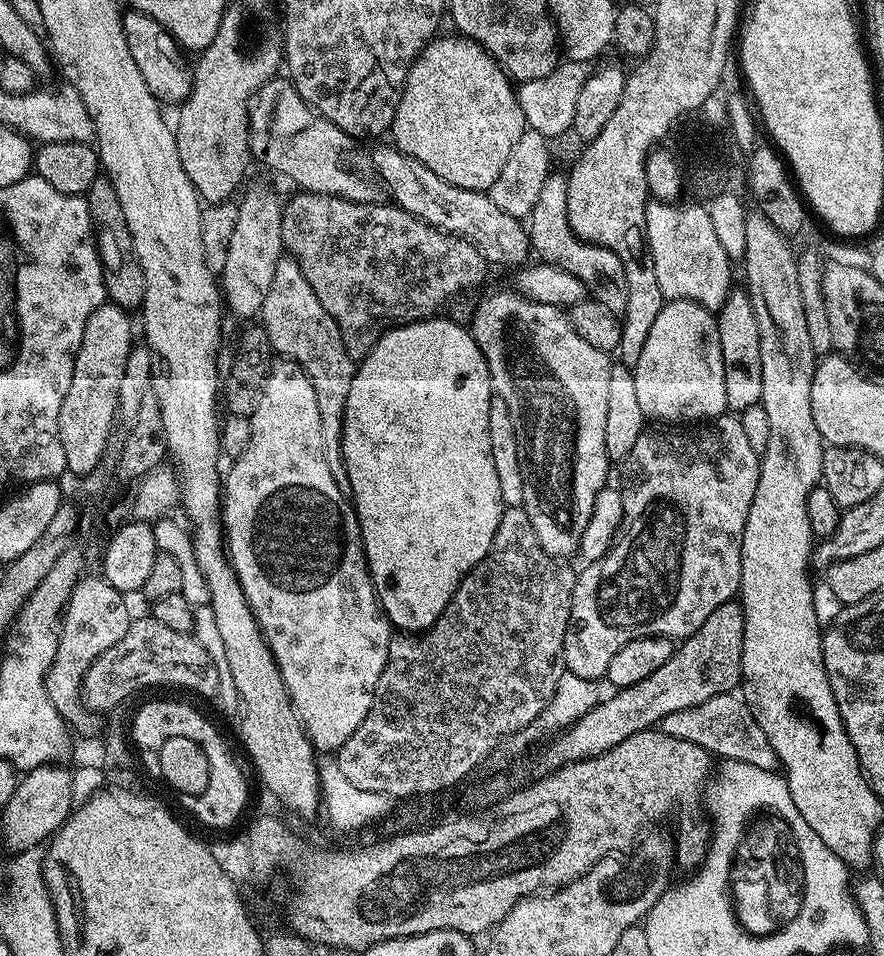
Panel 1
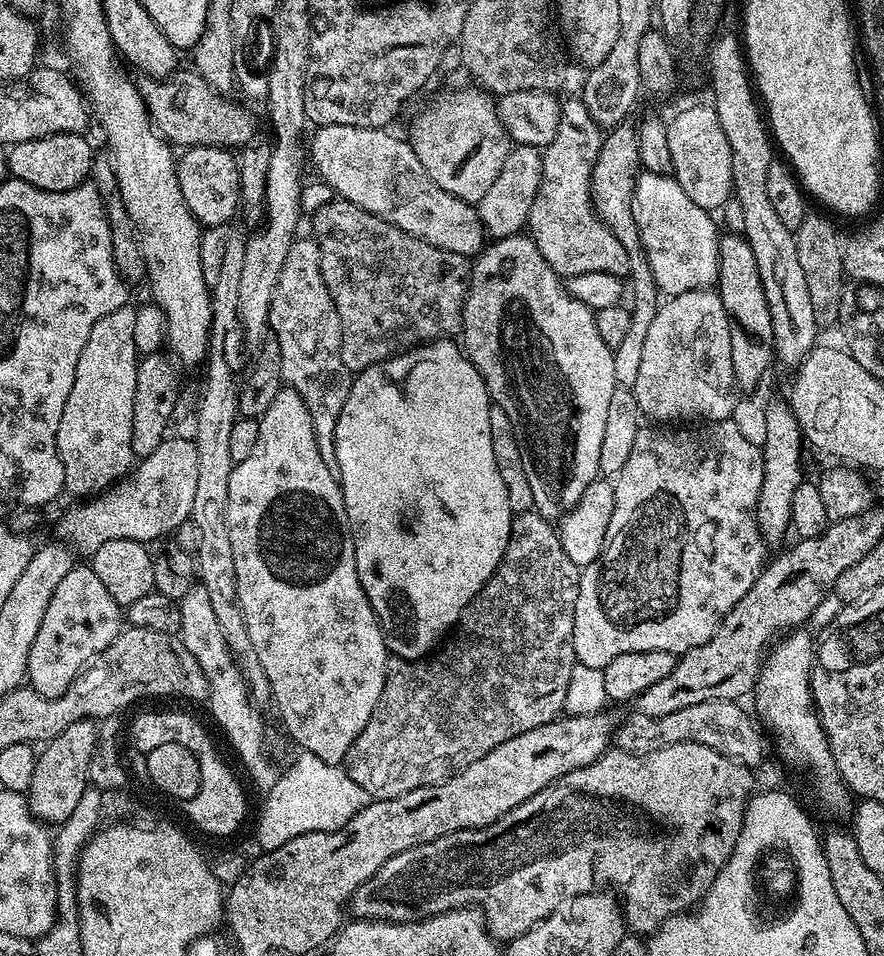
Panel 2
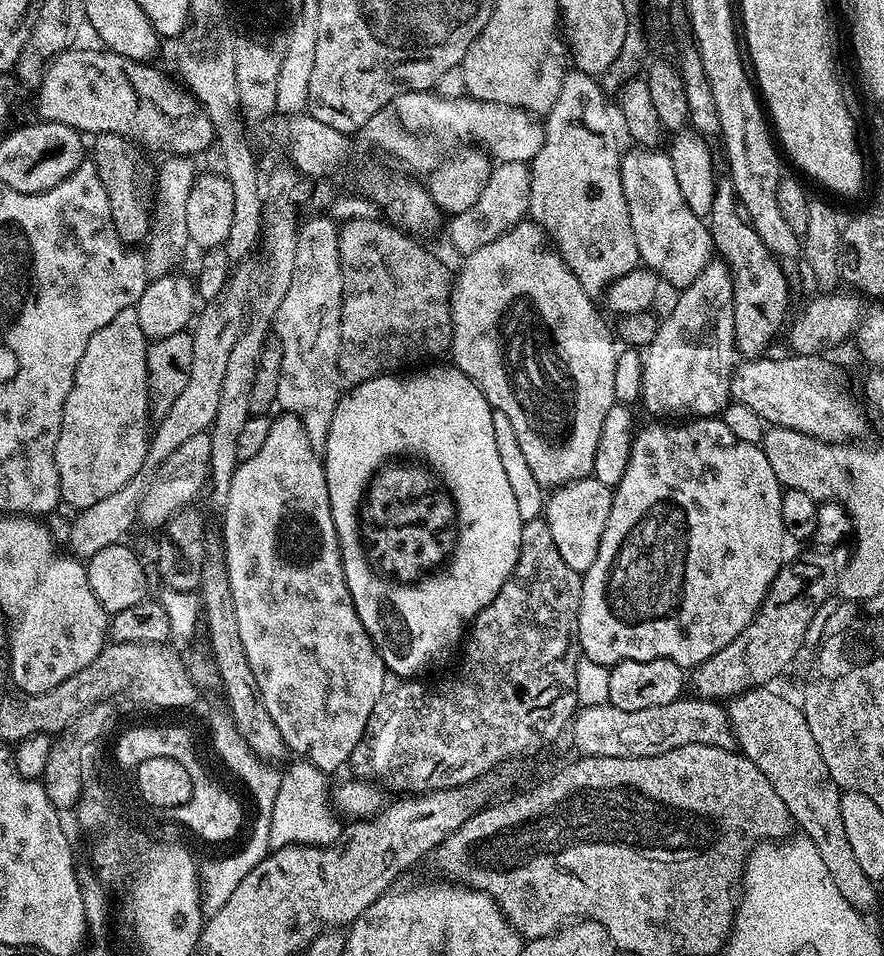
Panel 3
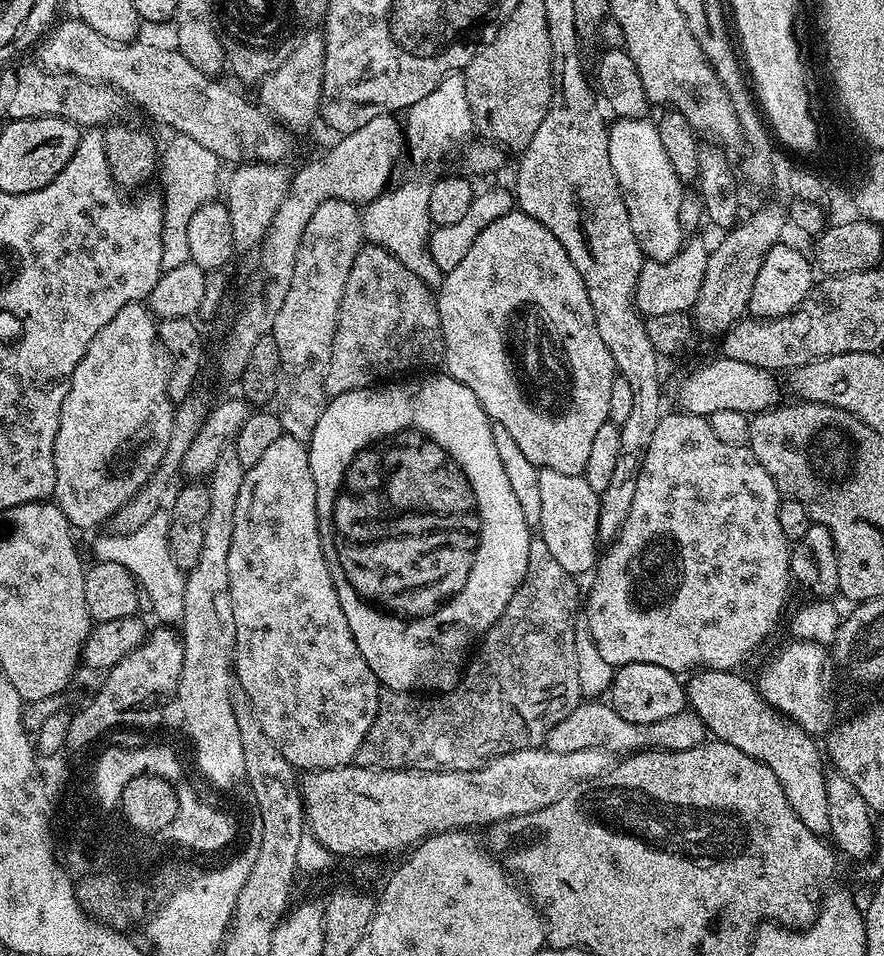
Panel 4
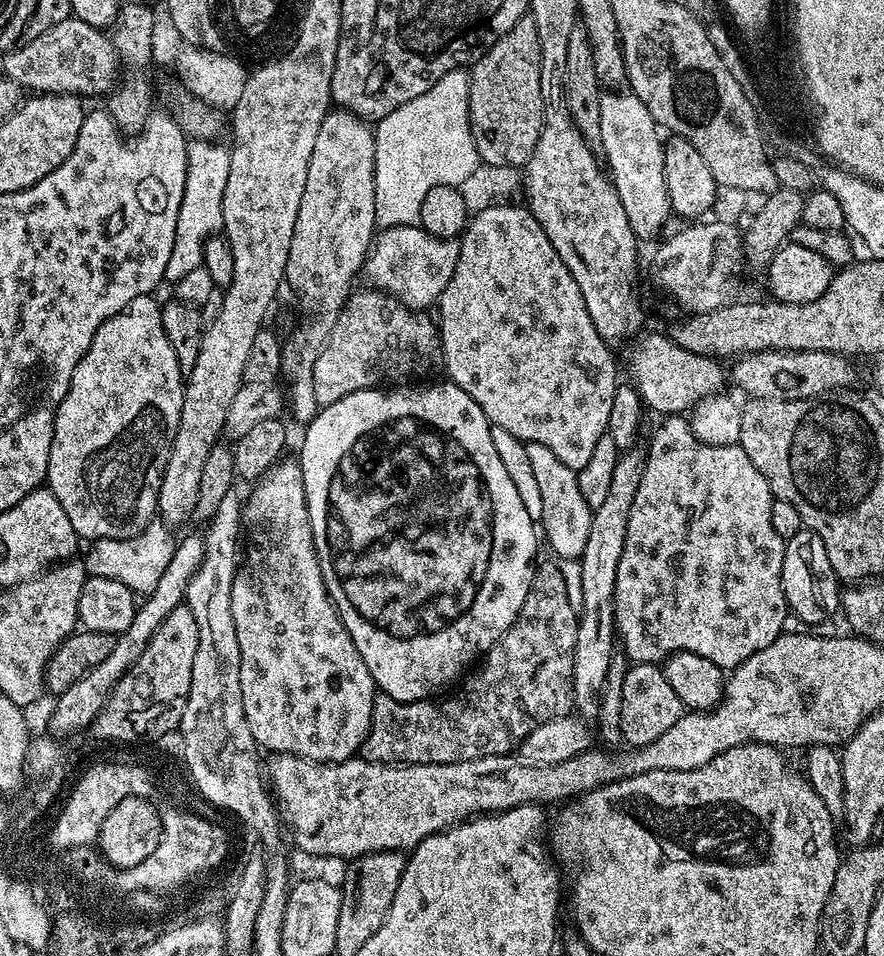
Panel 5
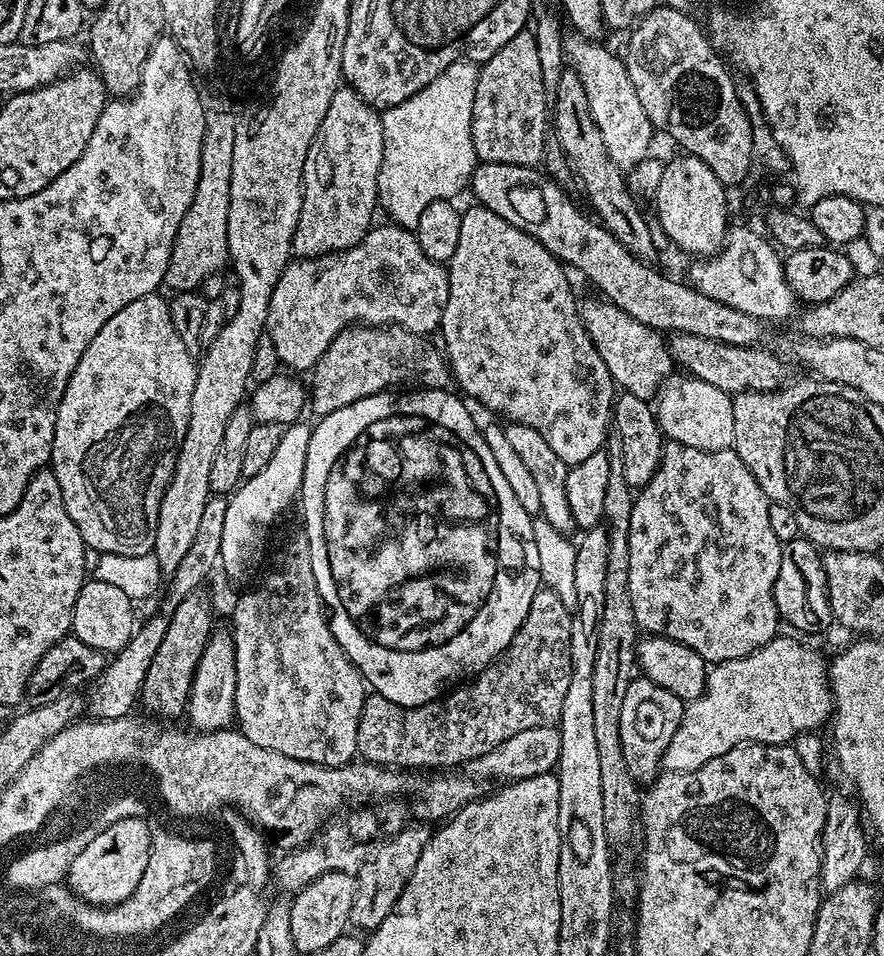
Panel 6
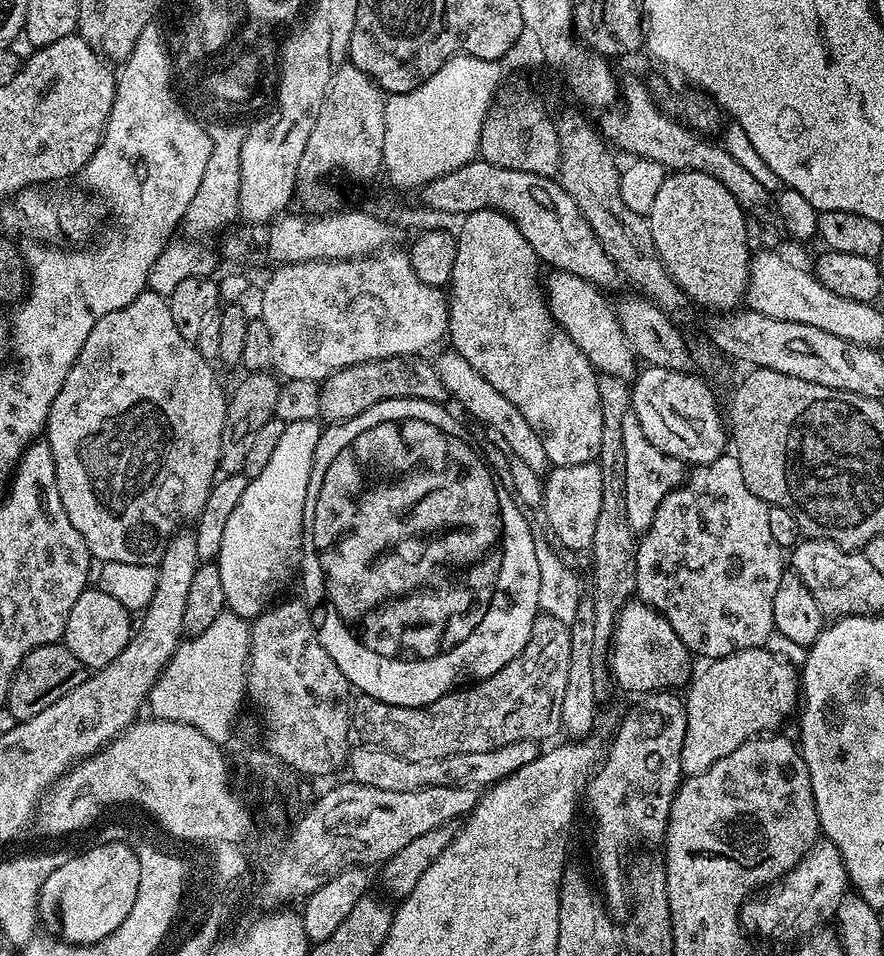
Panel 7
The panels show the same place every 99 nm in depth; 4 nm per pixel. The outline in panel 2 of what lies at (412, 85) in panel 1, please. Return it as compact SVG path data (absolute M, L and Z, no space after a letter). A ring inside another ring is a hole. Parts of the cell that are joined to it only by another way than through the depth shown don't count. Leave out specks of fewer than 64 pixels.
M479 86L456 88L441 100L429 102L412 124L410 143L422 170L446 194L479 205L482 194L490 190L510 147L510 139L497 112L497 101Z

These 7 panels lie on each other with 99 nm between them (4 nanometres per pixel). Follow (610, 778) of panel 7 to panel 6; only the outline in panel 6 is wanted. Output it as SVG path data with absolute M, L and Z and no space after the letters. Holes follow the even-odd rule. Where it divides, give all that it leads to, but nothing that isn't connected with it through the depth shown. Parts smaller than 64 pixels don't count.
M637 675L630 682L626 690L626 699L622 701L622 754L626 754L626 766L630 766L632 777L637 782L651 782L656 779L664 763L666 748L674 738L678 726L682 722L685 701L679 700L670 690L662 690L654 682L650 682L643 676Z

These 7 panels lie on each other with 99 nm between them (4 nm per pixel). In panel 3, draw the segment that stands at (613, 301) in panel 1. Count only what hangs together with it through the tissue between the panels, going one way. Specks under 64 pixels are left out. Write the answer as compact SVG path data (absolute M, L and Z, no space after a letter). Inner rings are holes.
M577 70L564 73L558 102L546 113L543 121L545 140L530 167L530 206L528 216L548 235L560 257L568 263L569 270L589 290L607 289L618 278L630 274L640 264L638 242L634 242L634 226L630 226L630 210L622 190L620 158L622 147L616 141L616 128L612 116L604 105L606 92L597 77Z

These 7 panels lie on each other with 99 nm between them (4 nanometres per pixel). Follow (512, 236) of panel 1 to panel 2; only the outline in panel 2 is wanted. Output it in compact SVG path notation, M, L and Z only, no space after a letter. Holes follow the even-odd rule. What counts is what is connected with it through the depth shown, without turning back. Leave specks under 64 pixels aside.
M325 124L315 129L316 133L312 136L312 148L310 144L310 164L316 167L316 172L333 188L335 195L342 200L349 200L358 206L362 206L362 210L370 210L370 214L374 214L378 218L382 218L386 222L390 222L394 226L398 226L398 230L402 230L406 234L410 234L414 238L422 238L426 242L430 242L430 246L441 248L442 250L450 250L454 254L462 254L469 258L475 257L484 251L486 247L486 233L484 223L480 221L479 211L473 205L467 204L462 198L454 198L454 194L446 194L446 190L442 190L438 186L438 182L434 182L426 174L426 170L422 170L422 162L418 162L418 154L414 154L411 143L407 139L404 140L400 136L395 136L392 130L388 128L363 128L362 126L338 126L337 124Z

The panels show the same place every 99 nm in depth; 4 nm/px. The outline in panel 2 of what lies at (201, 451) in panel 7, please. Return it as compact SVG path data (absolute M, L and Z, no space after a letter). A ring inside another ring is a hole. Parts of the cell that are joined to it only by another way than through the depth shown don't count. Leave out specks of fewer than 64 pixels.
M125 306L98 318L86 346L82 346L82 358L78 358L78 370L74 370L74 387L66 406L62 406L62 422L58 422L56 452L62 458L64 492L76 498L95 498L108 491L117 480L124 479L134 464L132 455L132 427L134 426L134 386L138 353L134 346L134 314L136 308Z

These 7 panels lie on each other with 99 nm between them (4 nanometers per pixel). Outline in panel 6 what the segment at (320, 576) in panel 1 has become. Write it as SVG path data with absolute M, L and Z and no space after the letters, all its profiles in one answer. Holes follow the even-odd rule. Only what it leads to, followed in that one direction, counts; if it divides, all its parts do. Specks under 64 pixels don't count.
M302 534L296 537L285 546L276 560L272 572L264 576L264 581L257 588L244 592L236 600L232 608L232 625L230 625L232 641L234 642L234 654L236 655L236 689L234 690L234 702L236 703L236 719L238 731L254 746L266 746L266 750L278 750L278 754L286 754L290 758L298 758L302 762L314 762L327 768L340 768L349 763L357 755L356 743L358 742L358 722L362 718L362 706L366 695L366 681L364 675L350 662L350 658L338 646L334 634L328 625L326 609L320 595L318 586L314 582L314 566L310 566L310 546L308 540Z

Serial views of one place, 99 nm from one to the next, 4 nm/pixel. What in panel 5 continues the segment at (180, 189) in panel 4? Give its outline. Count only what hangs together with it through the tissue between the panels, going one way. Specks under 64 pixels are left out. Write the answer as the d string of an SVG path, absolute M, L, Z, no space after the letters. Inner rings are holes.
M188 140L186 150L186 190L182 190L182 206L178 210L178 226L174 230L174 250L170 250L170 262L166 262L164 280L175 282L186 278L190 270L203 265L203 248L209 237L215 237L223 229L222 194L226 194L226 178L230 178L231 151L216 140Z

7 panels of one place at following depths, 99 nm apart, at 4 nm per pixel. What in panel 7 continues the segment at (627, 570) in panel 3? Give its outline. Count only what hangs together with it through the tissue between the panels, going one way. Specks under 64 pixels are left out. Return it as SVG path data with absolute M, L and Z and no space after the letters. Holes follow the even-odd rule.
M735 454L719 456L709 464L697 464L687 473L683 484L680 484L673 492L666 494L654 514L654 520L650 522L648 529L639 537L636 546L636 596L644 603L651 606L670 626L674 626L674 634L682 638L682 642L688 651L697 657L705 656L705 661L721 660L724 656L734 654L738 650L750 650L751 648L765 647L768 639L774 636L772 623L774 622L774 594L778 594L778 582L782 582L786 571L786 556L774 542L768 521L769 505L765 504L758 494L750 491L746 486L746 478L742 478L742 470L738 466L738 458Z

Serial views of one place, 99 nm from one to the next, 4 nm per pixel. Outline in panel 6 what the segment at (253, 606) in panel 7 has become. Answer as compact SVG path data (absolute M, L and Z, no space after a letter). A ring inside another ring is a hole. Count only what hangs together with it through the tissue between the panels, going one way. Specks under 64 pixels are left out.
M304 422L289 424L282 434L282 443L278 445L274 458L270 458L270 463L264 467L261 472L247 477L241 483L240 487L235 489L228 496L228 505L226 506L226 523L222 530L222 546L220 547L219 567L224 568L224 572L232 580L240 580L252 568L252 559L256 556L256 547L260 544L260 539L264 536L264 531L287 510L291 504L297 503L302 478L306 470L306 450L312 437L312 428L304 425Z

